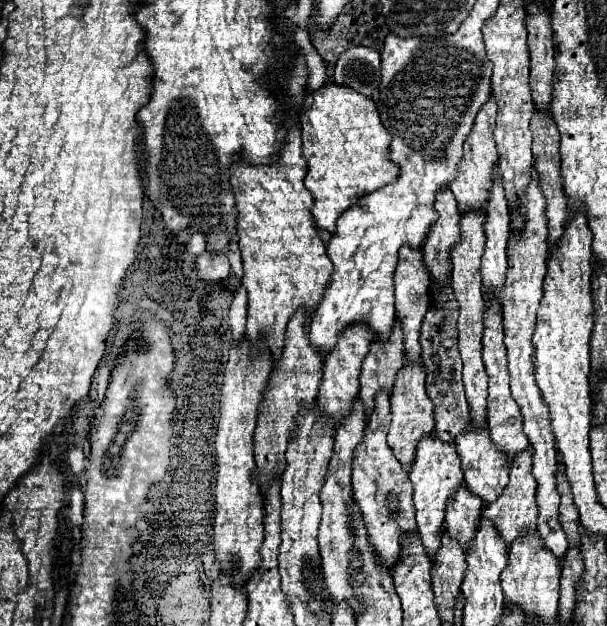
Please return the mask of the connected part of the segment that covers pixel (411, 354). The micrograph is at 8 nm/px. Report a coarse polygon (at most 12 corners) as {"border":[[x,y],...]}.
{"border":[[402,245],[394,273],[406,357],[420,359],[428,309],[422,249]]}

